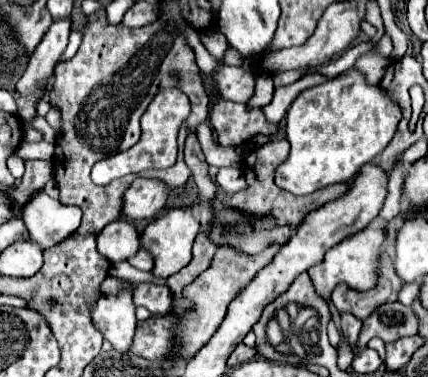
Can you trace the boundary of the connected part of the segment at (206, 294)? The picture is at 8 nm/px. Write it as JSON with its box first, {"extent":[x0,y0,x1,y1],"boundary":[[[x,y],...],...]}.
{"extent":[177,246,281,360],"boundary":[[[231,246],[217,248],[211,266],[193,284],[189,284],[183,290],[183,294],[195,304],[195,310],[185,314],[177,324],[177,340],[179,340],[177,360],[193,358],[209,342],[211,334],[217,330],[217,326],[221,326],[231,300],[241,292],[241,288],[245,288],[249,284],[249,280],[261,268],[265,268],[273,260],[273,256],[277,254],[279,248],[281,246],[269,246],[269,250],[263,250],[261,254],[241,254],[239,250],[233,250]]]}

